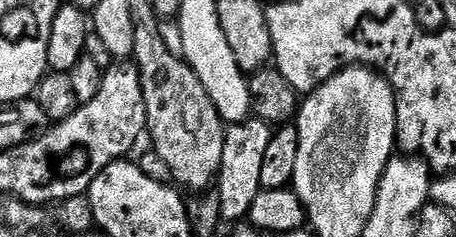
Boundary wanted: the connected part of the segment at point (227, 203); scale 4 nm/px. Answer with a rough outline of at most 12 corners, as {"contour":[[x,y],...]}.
{"contour":[[230,124],[217,174],[219,214],[246,220],[263,190],[272,124]]}

